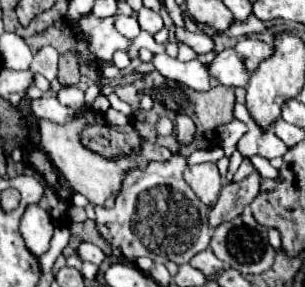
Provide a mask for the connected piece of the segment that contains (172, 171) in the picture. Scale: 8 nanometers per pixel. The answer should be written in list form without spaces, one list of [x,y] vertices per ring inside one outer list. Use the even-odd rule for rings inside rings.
[[[172,155],[170,161],[152,161],[148,167],[132,169],[126,173],[122,189],[112,209],[96,207],[96,225],[100,235],[122,251],[122,257],[134,261],[138,257],[150,257],[156,263],[174,261],[178,265],[188,263],[196,253],[208,249],[212,231],[208,227],[208,207],[194,195],[182,173],[186,169],[186,157]],[[166,185],[176,191],[150,191]]]

